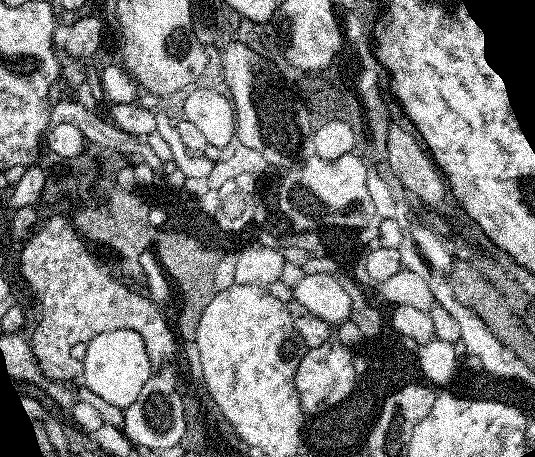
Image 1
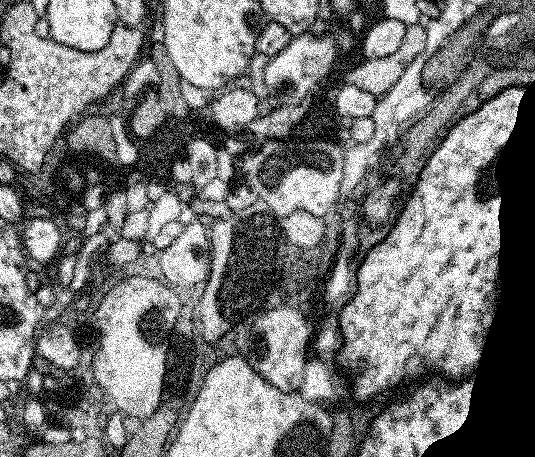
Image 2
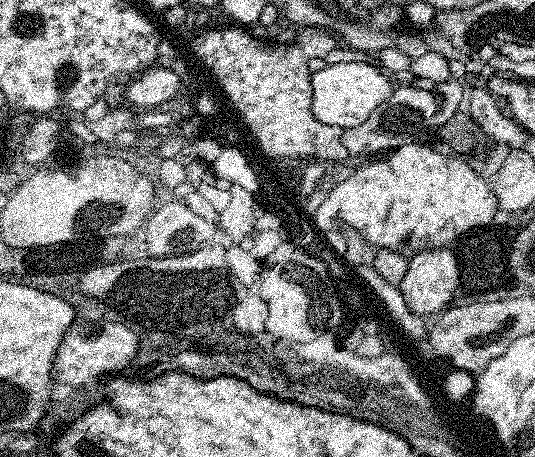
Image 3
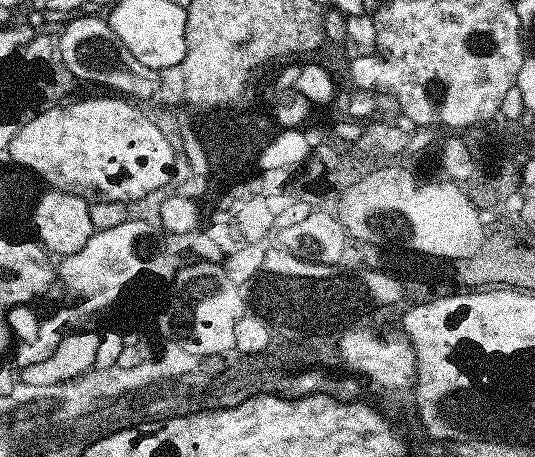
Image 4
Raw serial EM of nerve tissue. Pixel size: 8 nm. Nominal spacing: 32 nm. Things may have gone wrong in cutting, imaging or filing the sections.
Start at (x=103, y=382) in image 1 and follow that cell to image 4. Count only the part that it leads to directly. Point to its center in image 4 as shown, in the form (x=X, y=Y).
(x=153, y=28)

